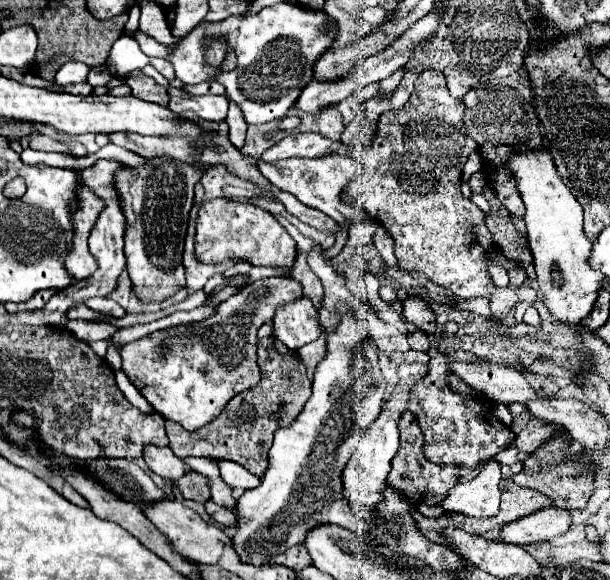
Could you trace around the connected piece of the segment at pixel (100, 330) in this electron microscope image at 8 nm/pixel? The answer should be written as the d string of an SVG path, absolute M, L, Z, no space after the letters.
M70 320L68 330L74 332L76 338L92 344L96 340L108 340L112 334L118 332L118 328L110 324L100 324L100 322L88 322L88 320Z

